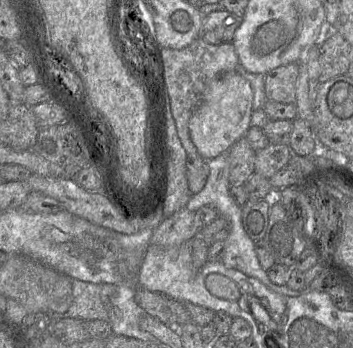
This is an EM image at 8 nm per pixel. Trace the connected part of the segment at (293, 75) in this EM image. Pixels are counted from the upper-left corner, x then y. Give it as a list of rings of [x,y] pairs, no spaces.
[[[298,63],[279,66],[265,75],[265,94],[267,100],[281,103],[295,103]]]

